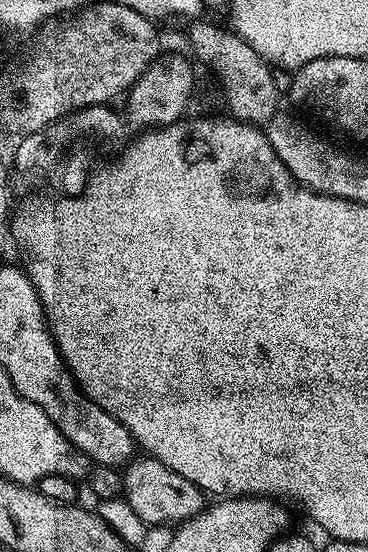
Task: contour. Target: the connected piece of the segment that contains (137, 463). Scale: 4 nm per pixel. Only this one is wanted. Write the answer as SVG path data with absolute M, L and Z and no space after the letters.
M136 457L123 468L124 489L122 498L134 509L141 521L149 525L179 525L193 519L206 506L205 492L194 486L186 477L166 469L162 461L151 457Z

